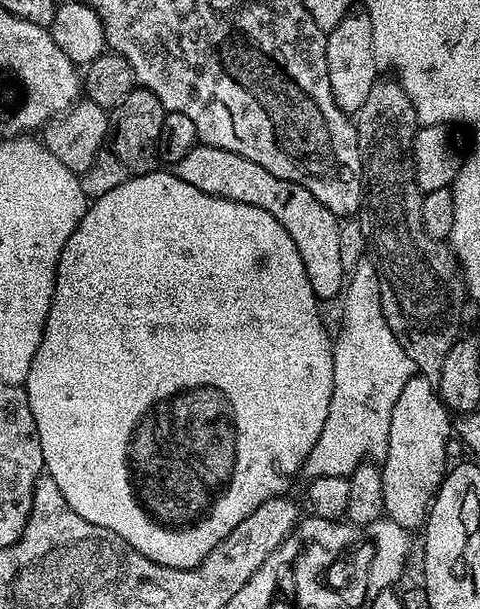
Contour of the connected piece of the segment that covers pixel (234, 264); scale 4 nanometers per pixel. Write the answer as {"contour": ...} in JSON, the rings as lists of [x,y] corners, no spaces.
{"contour":[[[157,168],[148,174],[133,174],[125,182],[118,184],[118,188],[106,192],[106,196],[95,199],[84,211],[82,220],[76,225],[74,232],[70,232],[70,240],[66,240],[66,248],[62,248],[60,253],[56,269],[56,291],[44,325],[44,335],[38,344],[38,352],[34,352],[34,364],[30,364],[30,376],[26,383],[30,412],[34,412],[38,440],[42,444],[44,469],[47,477],[52,478],[54,484],[58,484],[58,488],[62,488],[62,496],[66,496],[66,504],[70,504],[70,508],[74,508],[74,512],[78,512],[82,520],[90,520],[102,528],[110,528],[110,532],[118,532],[118,536],[122,536],[122,540],[126,540],[130,548],[142,552],[142,556],[154,560],[154,564],[183,570],[200,565],[202,560],[206,560],[206,556],[210,556],[210,552],[214,552],[218,543],[226,540],[226,536],[230,536],[230,532],[234,532],[234,528],[238,528],[238,524],[242,524],[242,520],[246,520],[246,516],[254,512],[254,508],[258,508],[266,500],[289,493],[292,477],[296,473],[298,475],[301,473],[306,456],[310,456],[310,448],[314,448],[314,444],[318,444],[318,436],[322,436],[322,424],[326,424],[326,412],[330,412],[330,396],[334,388],[334,360],[332,359],[334,342],[330,334],[328,338],[328,330],[320,319],[319,305],[321,306],[321,303],[316,297],[314,288],[310,288],[306,268],[302,268],[302,256],[298,256],[298,248],[294,248],[294,240],[290,240],[290,232],[286,232],[286,228],[282,228],[282,224],[278,224],[278,220],[274,220],[274,216],[270,216],[270,212],[262,208],[250,204],[238,204],[229,198],[198,192],[194,184],[186,184],[186,180],[182,180],[168,168]]]}

